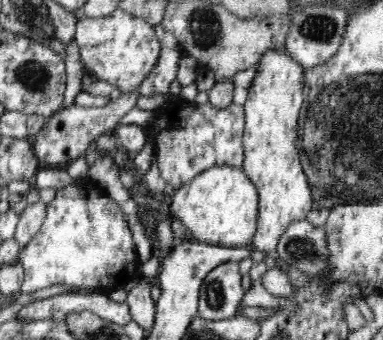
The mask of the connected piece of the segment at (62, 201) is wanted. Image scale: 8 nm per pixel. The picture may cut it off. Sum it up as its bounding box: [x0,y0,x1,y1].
[18,176,140,295]

